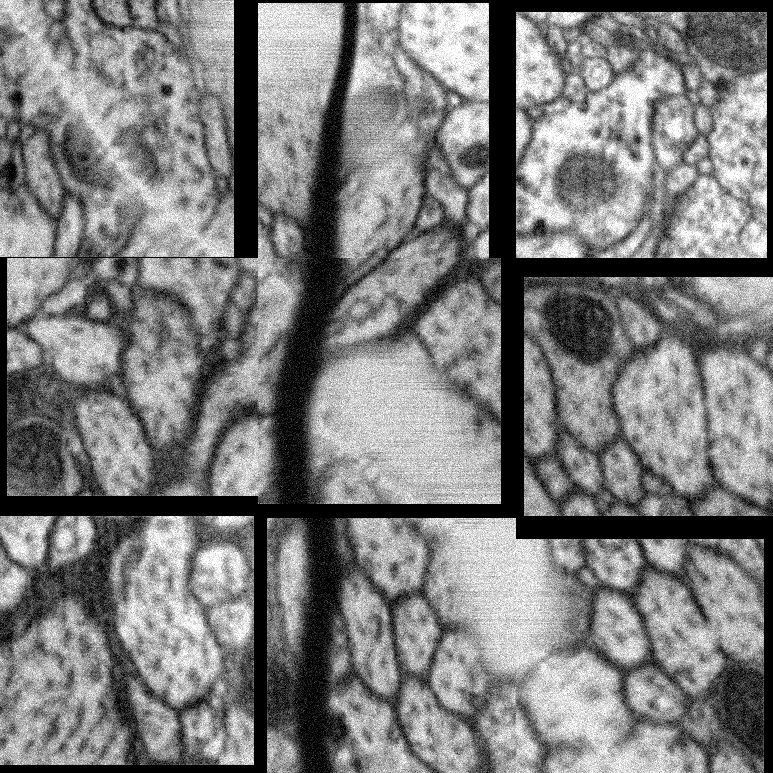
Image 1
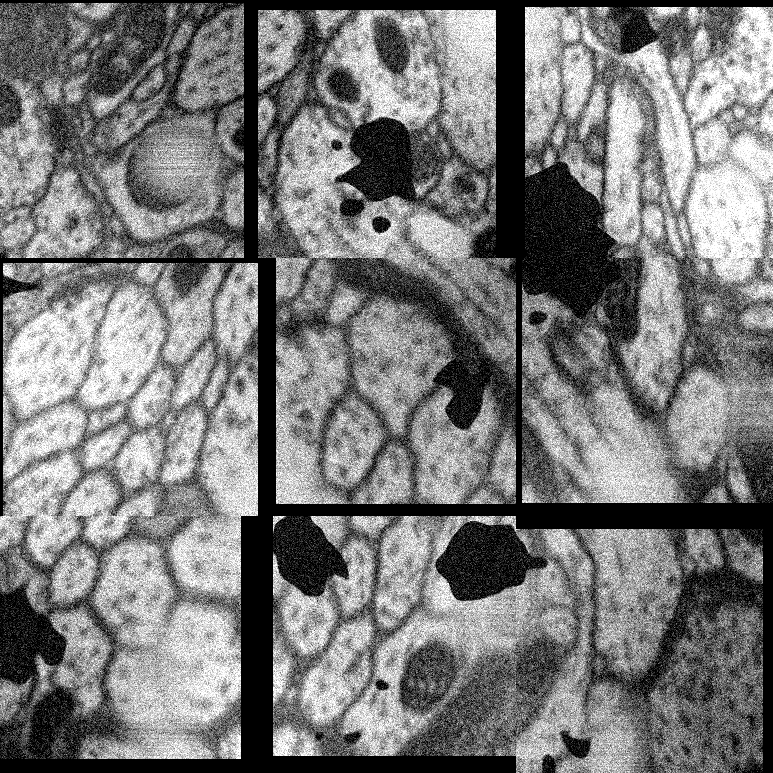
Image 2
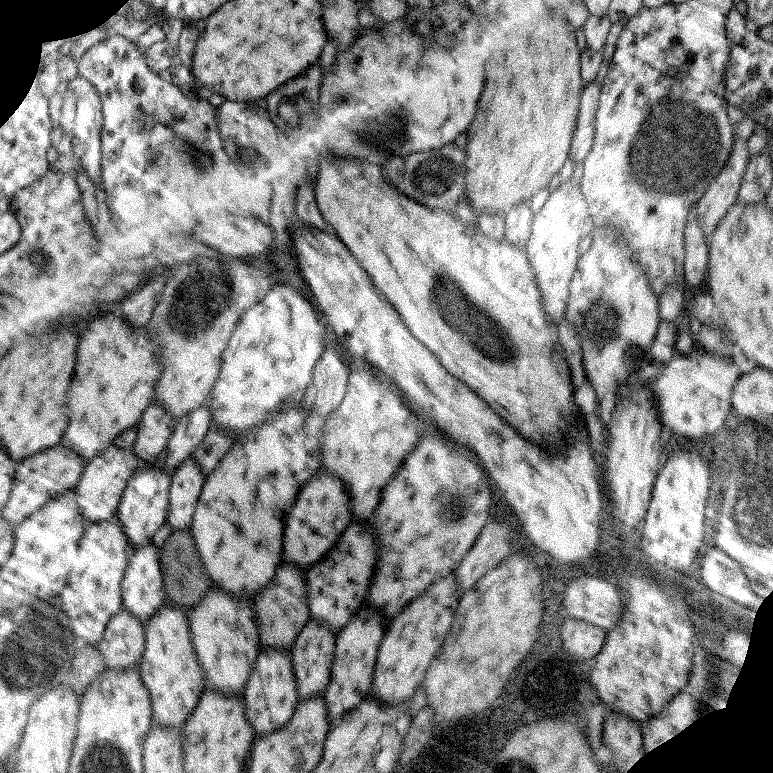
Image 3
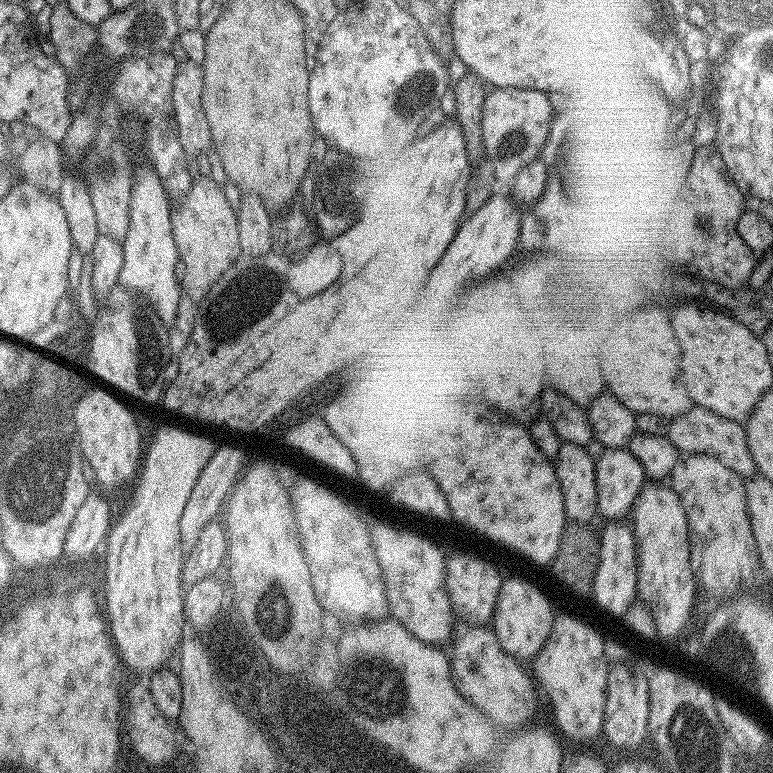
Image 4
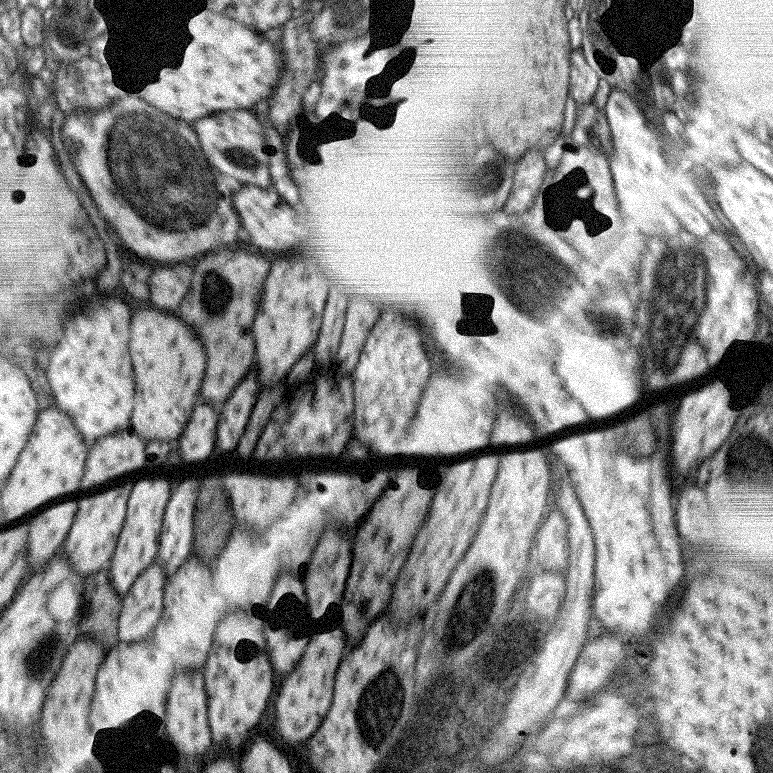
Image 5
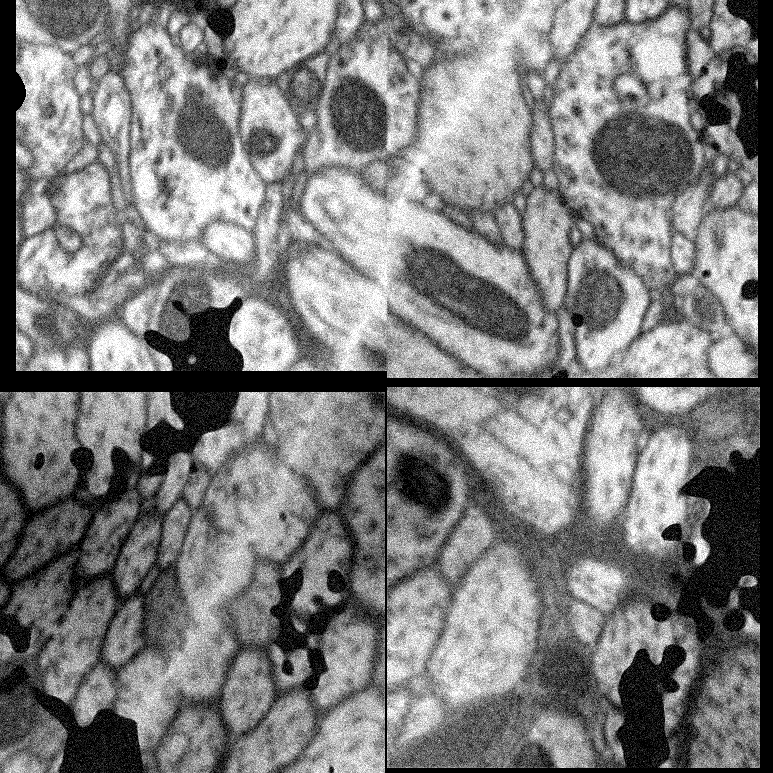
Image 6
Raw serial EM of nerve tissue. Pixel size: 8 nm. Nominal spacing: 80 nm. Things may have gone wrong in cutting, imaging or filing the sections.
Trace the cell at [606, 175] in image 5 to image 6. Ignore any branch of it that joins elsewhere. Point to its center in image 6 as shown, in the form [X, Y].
[547, 245]

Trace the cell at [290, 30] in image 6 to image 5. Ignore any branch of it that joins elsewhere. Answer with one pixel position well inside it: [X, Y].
[200, 60]

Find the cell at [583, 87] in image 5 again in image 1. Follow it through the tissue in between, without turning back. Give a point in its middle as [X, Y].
[218, 153]

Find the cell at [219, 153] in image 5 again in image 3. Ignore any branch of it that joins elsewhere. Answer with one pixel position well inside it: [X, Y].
[258, 147]

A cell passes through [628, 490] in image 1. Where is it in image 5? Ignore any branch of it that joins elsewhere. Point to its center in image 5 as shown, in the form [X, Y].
[197, 444]

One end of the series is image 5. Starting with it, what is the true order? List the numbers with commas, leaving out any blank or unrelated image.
5, 2, 4, 1, 3, 6

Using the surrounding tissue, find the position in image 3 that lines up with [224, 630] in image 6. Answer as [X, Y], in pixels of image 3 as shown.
[242, 636]

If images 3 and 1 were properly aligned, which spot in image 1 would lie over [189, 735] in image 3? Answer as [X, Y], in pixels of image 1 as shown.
[545, 767]

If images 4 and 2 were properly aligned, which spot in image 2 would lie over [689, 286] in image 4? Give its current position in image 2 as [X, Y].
[91, 278]

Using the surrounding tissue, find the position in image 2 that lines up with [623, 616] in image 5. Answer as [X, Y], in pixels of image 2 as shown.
[622, 642]

